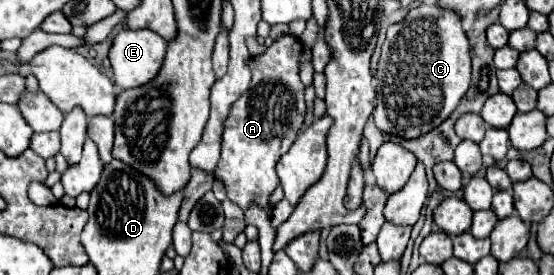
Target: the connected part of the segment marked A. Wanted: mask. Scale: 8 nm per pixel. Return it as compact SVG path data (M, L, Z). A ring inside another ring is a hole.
M285 34L275 40L261 56L251 58L251 86L245 96L241 96L229 108L229 114L223 122L221 138L221 160L215 168L215 176L227 188L229 200L239 204L243 210L255 200L259 206L267 208L269 194L279 184L275 174L277 160L289 150L295 142L297 132L301 130L305 116L303 84L299 80L303 44L293 34ZM295 44L299 54L295 52Z

